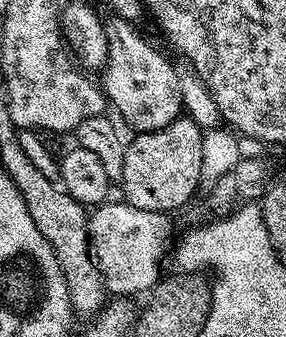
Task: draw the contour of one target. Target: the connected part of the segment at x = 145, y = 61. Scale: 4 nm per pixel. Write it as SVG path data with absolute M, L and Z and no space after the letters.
M119 18L109 19L108 62L102 69L102 91L107 103L116 107L116 112L129 124L133 133L157 132L170 122L181 119L184 112L181 77L176 68L151 44L136 33L135 23Z

